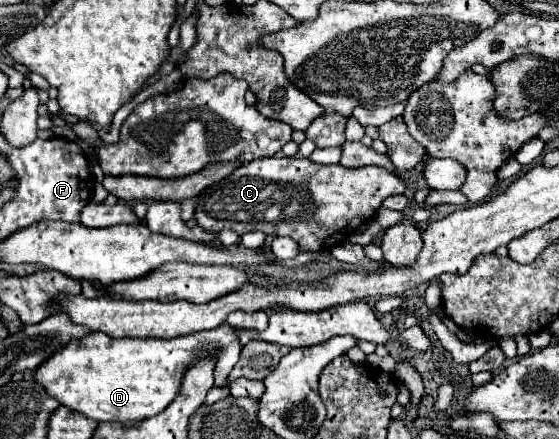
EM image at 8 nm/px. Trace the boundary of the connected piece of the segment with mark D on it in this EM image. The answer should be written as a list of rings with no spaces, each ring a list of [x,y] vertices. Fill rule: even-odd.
[[[226,322],[220,324],[214,330],[204,330],[180,338],[170,338],[170,340],[140,340],[140,338],[110,338],[104,332],[92,332],[84,338],[70,340],[66,346],[62,346],[56,354],[52,354],[44,364],[40,364],[34,370],[34,382],[38,382],[52,398],[56,398],[60,404],[64,404],[70,410],[78,410],[80,414],[98,420],[98,422],[140,422],[144,418],[150,418],[158,412],[162,412],[178,394],[180,390],[180,380],[184,376],[184,370],[202,354],[216,354],[216,386],[226,384],[228,372],[234,368],[238,362],[242,344],[236,334],[236,328],[230,328]]]

